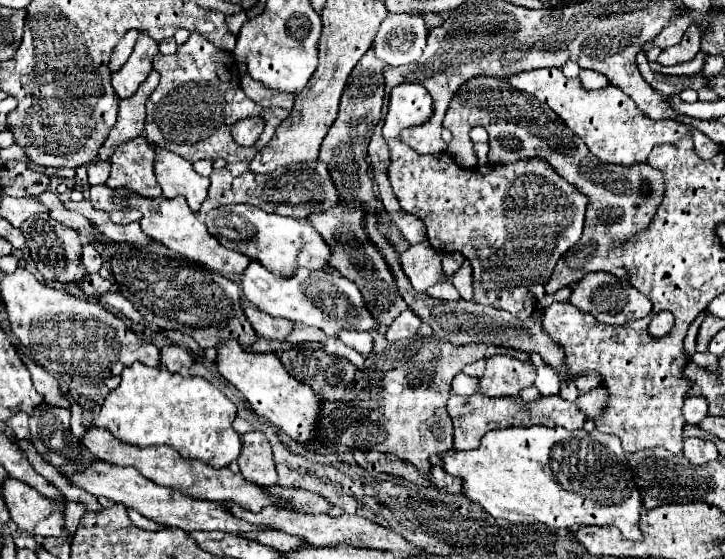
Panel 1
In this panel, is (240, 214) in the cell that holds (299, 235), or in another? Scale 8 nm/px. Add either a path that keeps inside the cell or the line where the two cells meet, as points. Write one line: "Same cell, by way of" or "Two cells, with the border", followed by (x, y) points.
Same cell, by way of (269, 233)

